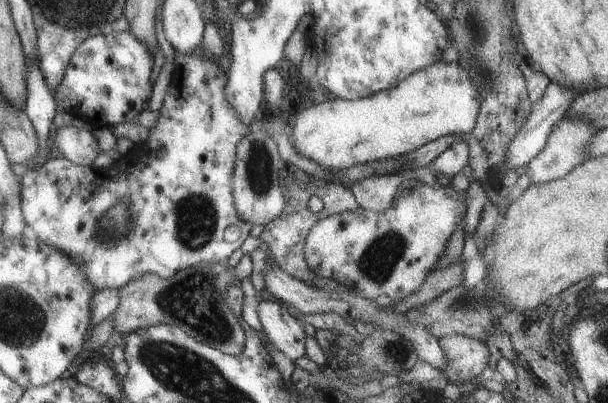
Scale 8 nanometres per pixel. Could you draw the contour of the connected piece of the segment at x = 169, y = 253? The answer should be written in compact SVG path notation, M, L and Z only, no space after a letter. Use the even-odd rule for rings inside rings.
M201 48L195 49L195 51L179 53L175 52L175 59L173 59L173 71L171 74L171 81L169 87L167 87L167 93L163 97L163 103L161 107L156 111L157 125L151 127L149 130L149 136L145 139L144 143L135 144L129 153L120 157L119 161L111 164L108 168L96 168L92 164L89 166L78 165L68 162L64 159L48 160L46 164L43 164L39 169L29 170L22 179L22 195L23 195L23 212L25 213L26 223L34 230L35 234L43 243L55 247L57 251L61 251L63 255L67 255L77 267L79 271L85 275L85 281L93 287L93 292L101 291L101 289L119 289L123 285L130 282L129 279L133 275L149 274L153 273L163 279L169 279L173 273L187 269L197 265L197 263L219 263L225 262L228 257L240 247L249 234L255 232L251 223L243 221L238 216L238 213L234 208L234 199L231 195L231 183L233 182L233 170L235 164L235 155L237 154L238 142L248 133L245 129L245 125L239 121L239 115L229 107L229 103L225 97L223 97L223 87L225 87L225 81L227 81L226 73L223 73L219 69L218 63L211 61L211 59L203 59L201 55ZM115 203L127 203L127 209L129 209L129 229L133 227L133 231L127 231L123 235L123 239L115 243L111 243L111 247L107 245L101 245L97 243L98 220L102 218L103 211L107 211L109 207L113 207Z

